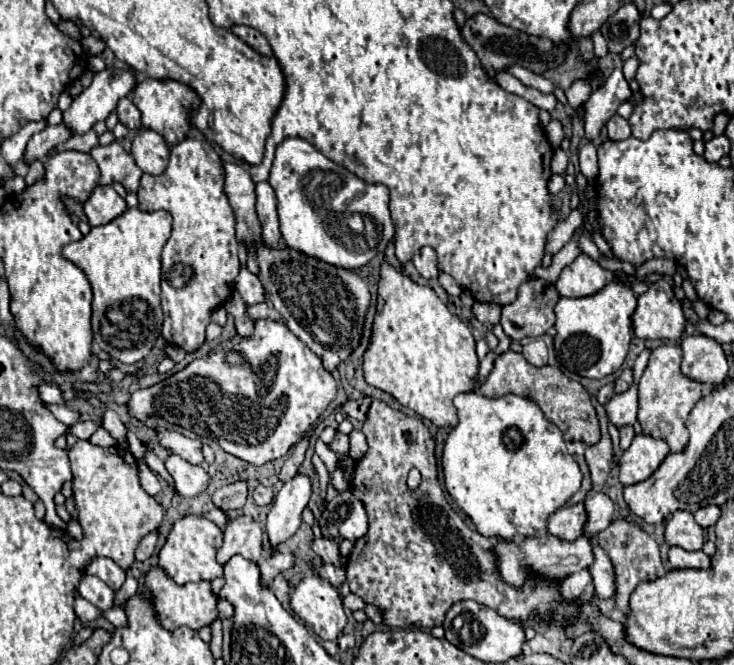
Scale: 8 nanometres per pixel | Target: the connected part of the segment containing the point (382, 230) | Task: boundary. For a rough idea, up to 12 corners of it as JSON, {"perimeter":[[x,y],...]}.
{"perimeter":[[302,138],[270,186],[294,250],[356,270],[394,240],[388,188]]}

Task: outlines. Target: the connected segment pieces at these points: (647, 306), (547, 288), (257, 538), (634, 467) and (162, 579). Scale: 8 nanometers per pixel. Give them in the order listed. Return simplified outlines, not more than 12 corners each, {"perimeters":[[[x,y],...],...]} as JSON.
{"perimeters":[[[670,282],[638,296],[642,340],[680,340],[686,316]],[[548,280],[520,284],[502,306],[512,340],[538,338],[554,326],[560,300]],[[238,516],[224,530],[218,562],[262,556],[262,528]],[[636,434],[620,454],[622,486],[646,480],[666,458],[662,438]],[[159,566],[145,575],[168,630],[200,630],[218,618],[208,581],[178,586]]]}

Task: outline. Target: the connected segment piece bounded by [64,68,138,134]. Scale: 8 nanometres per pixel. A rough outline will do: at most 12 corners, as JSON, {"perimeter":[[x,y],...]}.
{"perimeter":[[104,68],[72,100],[64,122],[88,132],[136,88],[136,76]]}

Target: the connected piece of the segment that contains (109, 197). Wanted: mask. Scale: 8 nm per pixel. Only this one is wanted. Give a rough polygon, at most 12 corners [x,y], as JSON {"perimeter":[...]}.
{"perimeter":[[96,186],[84,214],[102,226],[128,210],[112,186]]}

